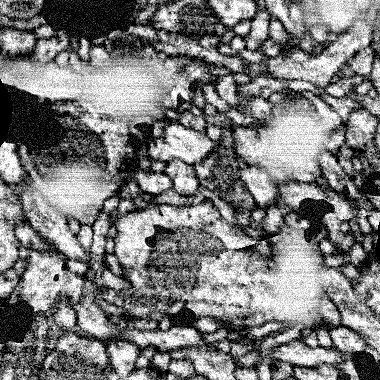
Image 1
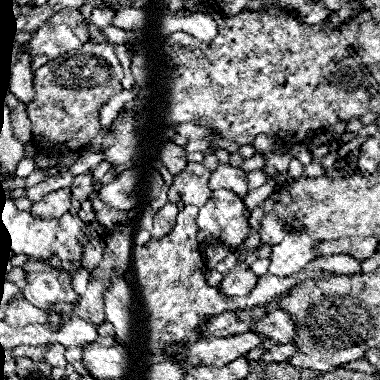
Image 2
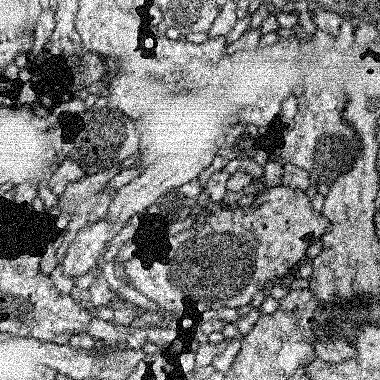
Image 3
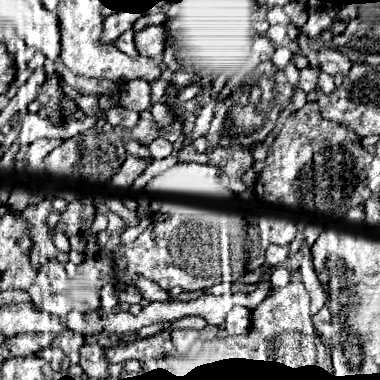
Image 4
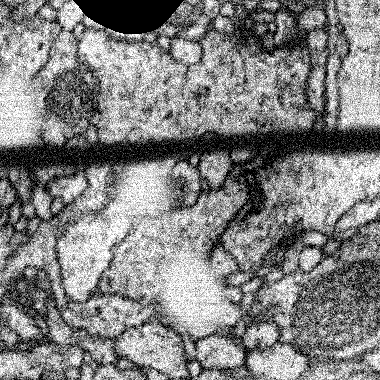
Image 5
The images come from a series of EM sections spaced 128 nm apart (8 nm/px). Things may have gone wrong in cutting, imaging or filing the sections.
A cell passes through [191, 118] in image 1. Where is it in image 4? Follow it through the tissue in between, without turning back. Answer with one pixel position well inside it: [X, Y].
[190, 155]

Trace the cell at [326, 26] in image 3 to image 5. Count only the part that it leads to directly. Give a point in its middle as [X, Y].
[314, 17]

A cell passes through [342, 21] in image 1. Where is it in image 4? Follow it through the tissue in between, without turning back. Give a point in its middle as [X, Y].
[40, 29]

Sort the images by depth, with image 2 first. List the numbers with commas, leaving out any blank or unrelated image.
2, 5, 3, 4, 1

